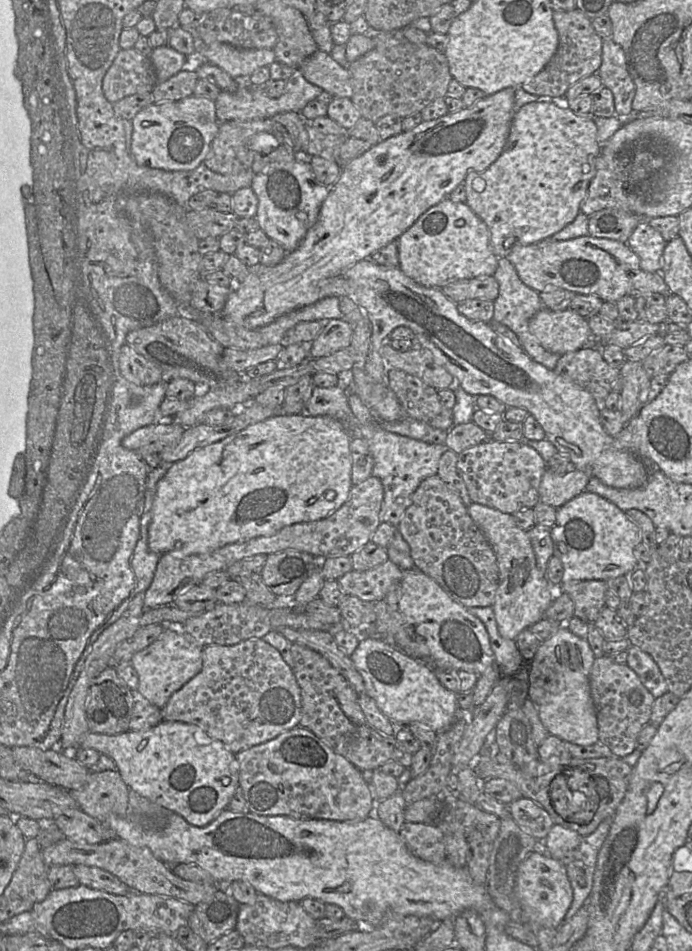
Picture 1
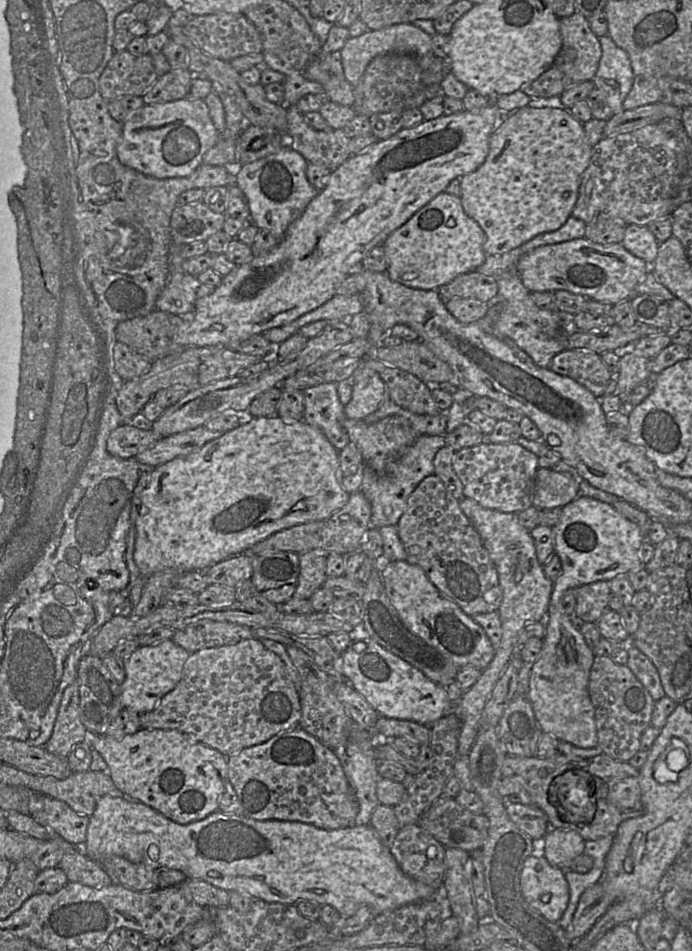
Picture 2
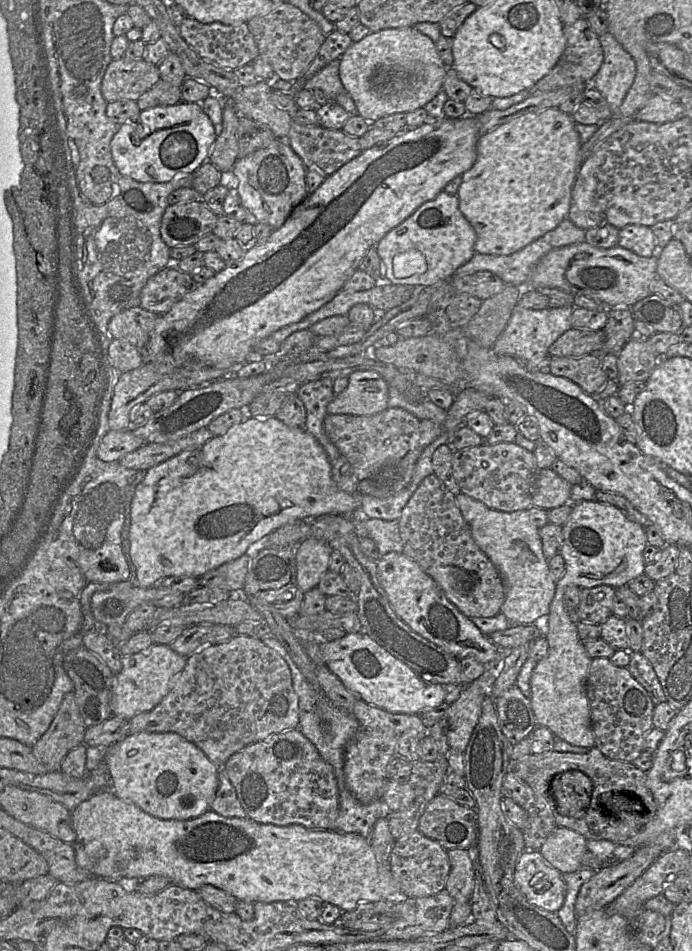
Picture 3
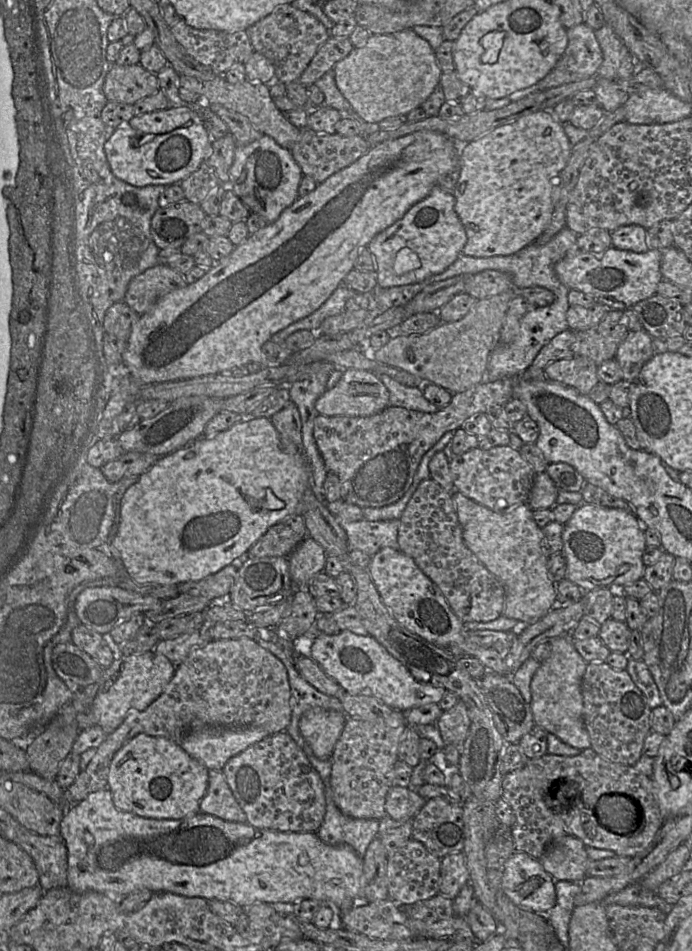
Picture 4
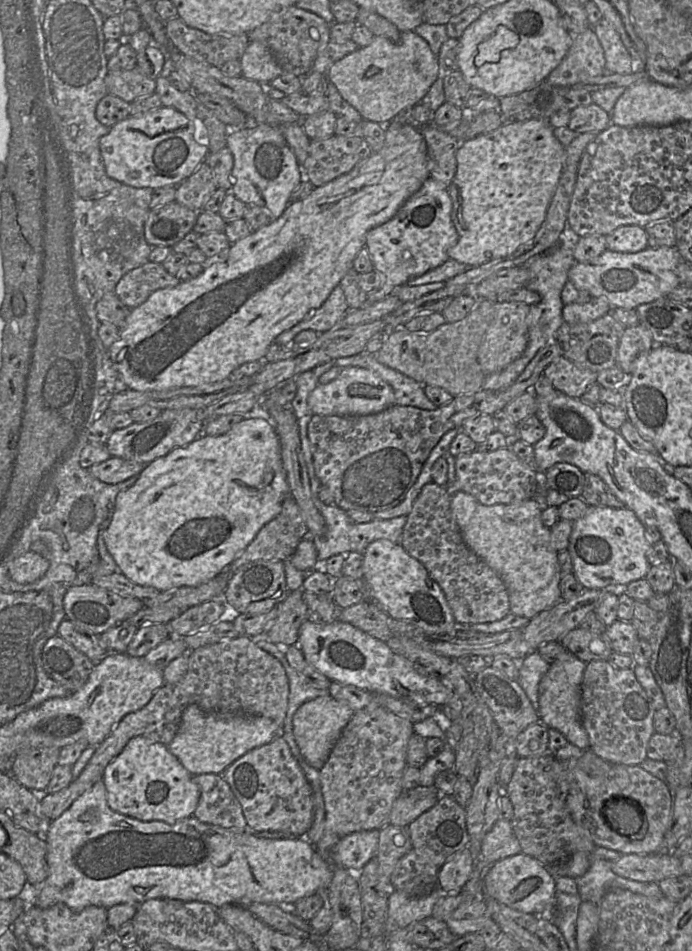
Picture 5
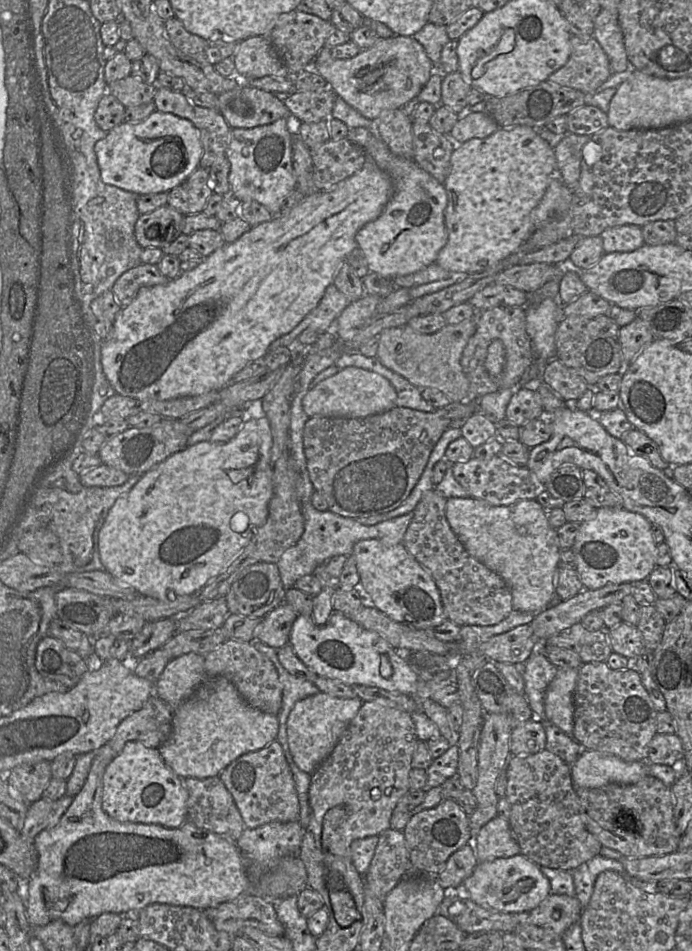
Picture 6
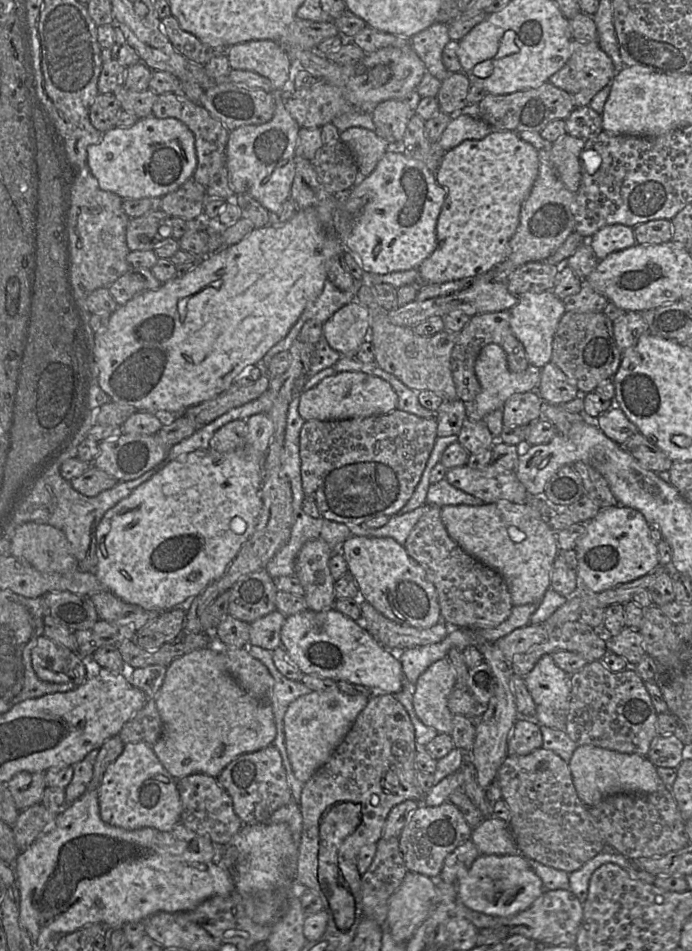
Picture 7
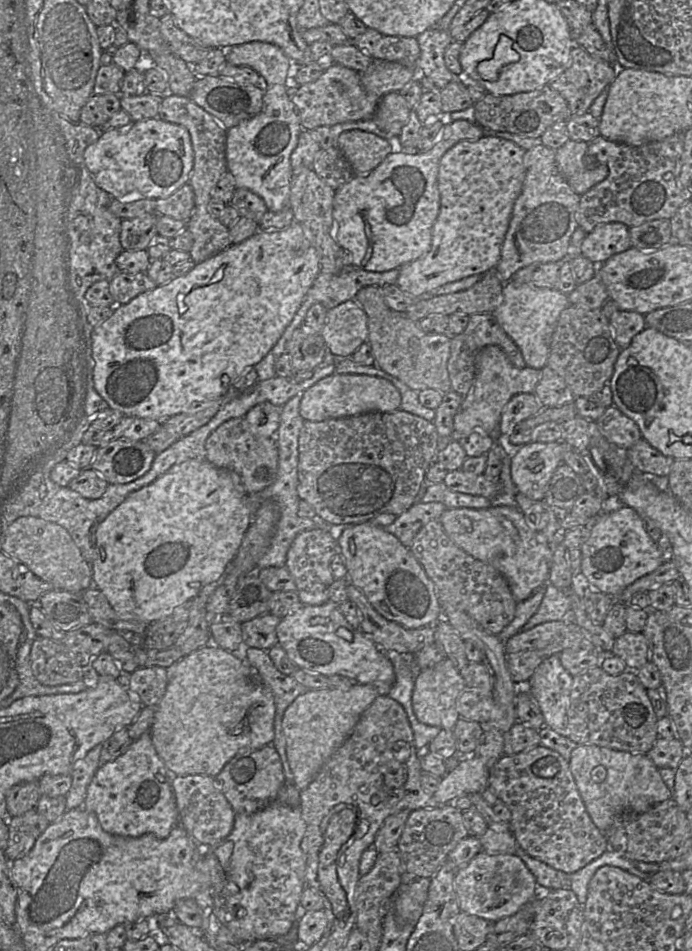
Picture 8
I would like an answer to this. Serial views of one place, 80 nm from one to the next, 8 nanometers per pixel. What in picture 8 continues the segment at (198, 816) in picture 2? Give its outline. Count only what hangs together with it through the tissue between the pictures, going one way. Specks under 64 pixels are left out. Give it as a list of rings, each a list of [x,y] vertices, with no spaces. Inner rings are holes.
[[[149,732],[132,740],[124,754],[115,760],[100,766],[87,787],[83,807],[96,815],[102,829],[112,835],[140,837],[153,834],[157,838],[166,838],[173,827],[179,823],[179,815],[175,803],[171,781],[177,777],[169,771],[157,755]]]

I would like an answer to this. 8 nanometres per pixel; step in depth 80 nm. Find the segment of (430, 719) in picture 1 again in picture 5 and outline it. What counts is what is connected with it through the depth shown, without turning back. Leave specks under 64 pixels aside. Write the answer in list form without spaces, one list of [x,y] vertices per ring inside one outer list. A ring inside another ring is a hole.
[[[310,617],[303,622],[299,629],[298,649],[316,670],[331,681],[353,685],[371,693],[383,693],[437,706],[444,705],[455,695],[451,686],[420,673],[408,659],[394,653],[386,642],[337,619],[323,624]]]

